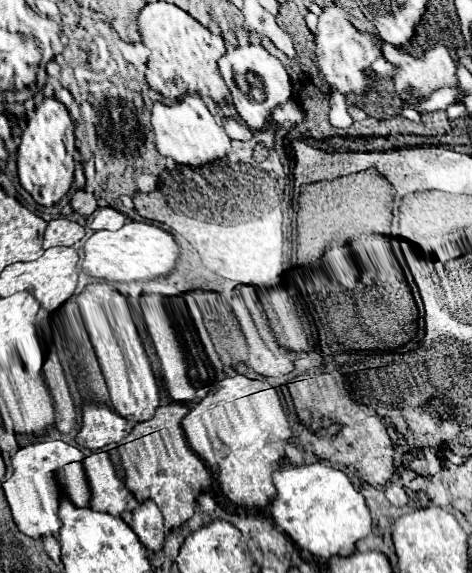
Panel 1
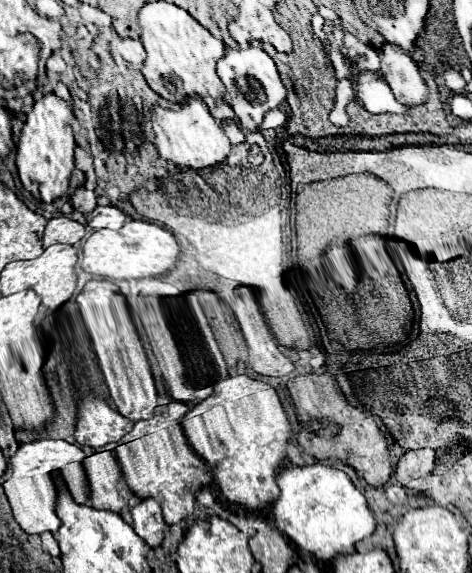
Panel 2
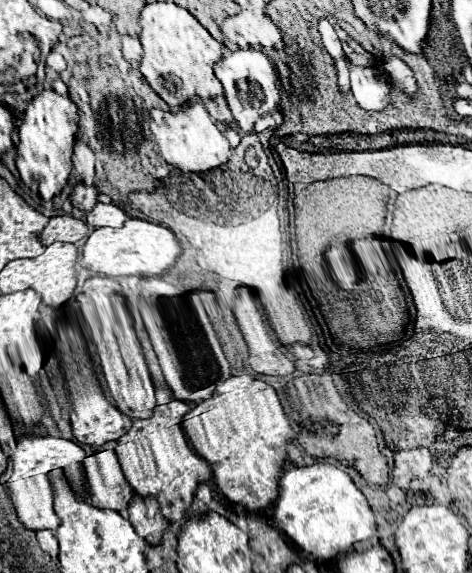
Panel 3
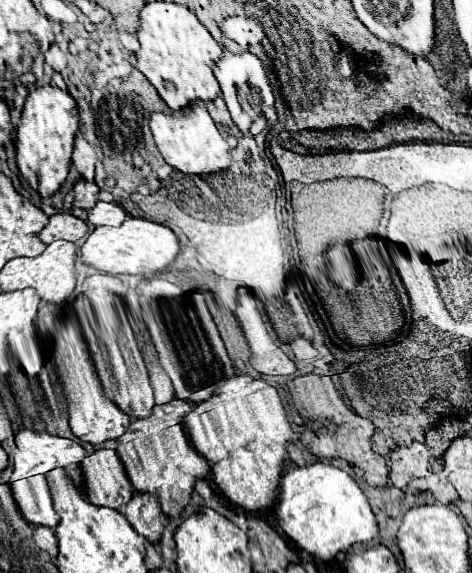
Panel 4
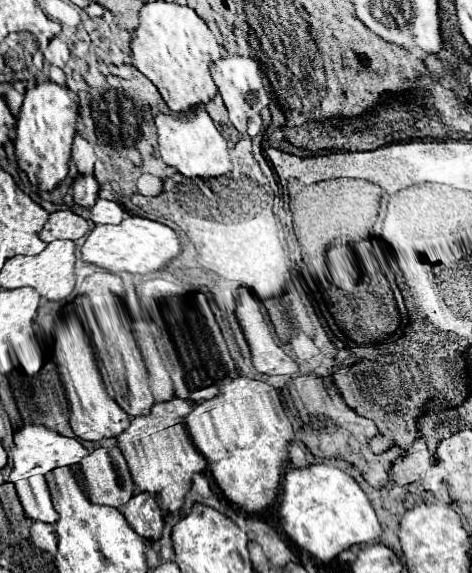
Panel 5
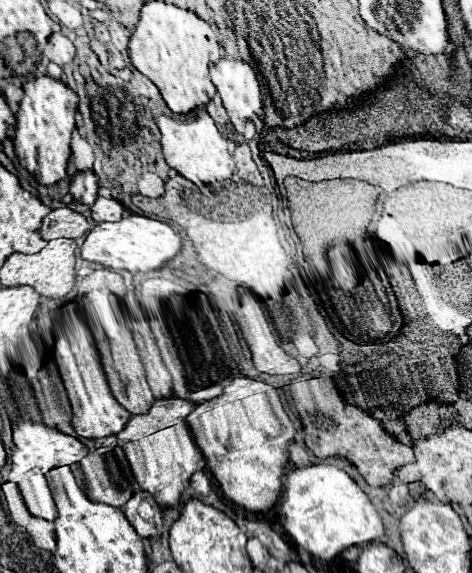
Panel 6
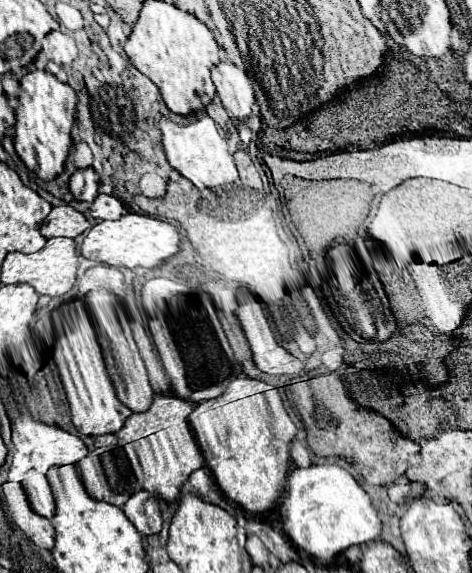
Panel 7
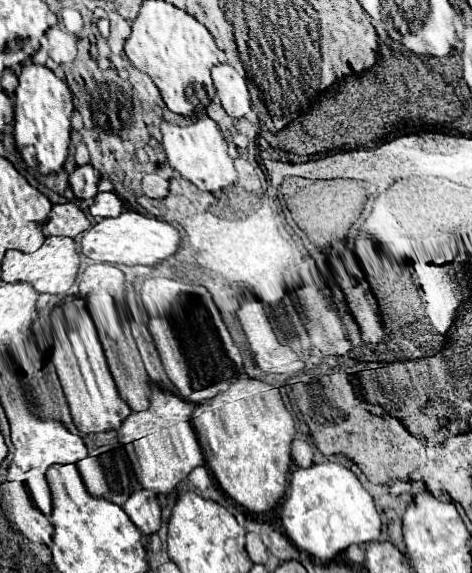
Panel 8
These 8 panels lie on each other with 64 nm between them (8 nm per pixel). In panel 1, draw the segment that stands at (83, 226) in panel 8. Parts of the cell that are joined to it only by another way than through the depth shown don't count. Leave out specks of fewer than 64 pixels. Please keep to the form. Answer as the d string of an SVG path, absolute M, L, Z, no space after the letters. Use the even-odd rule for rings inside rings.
M66 218L52 220L44 234L44 248L52 246L74 246L84 238L84 228L76 222L70 222Z

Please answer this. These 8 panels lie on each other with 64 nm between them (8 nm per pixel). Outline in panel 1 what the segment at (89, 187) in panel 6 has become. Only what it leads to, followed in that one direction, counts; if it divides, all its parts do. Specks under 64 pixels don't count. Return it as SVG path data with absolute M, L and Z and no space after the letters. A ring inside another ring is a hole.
M78 190L78 192L72 196L70 206L74 208L74 212L78 212L78 214L82 214L82 216L90 216L90 214L98 208L96 198L94 198L92 194L84 192L84 190Z

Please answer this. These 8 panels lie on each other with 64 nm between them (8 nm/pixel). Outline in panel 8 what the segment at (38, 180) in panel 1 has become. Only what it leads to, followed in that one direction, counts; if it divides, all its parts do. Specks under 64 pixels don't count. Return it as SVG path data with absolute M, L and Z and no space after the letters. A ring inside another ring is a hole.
M24 64L18 80L20 86L16 88L14 104L16 150L22 154L30 168L44 176L60 172L70 144L70 118L74 112L72 92L66 82L54 76L52 70L38 64Z

